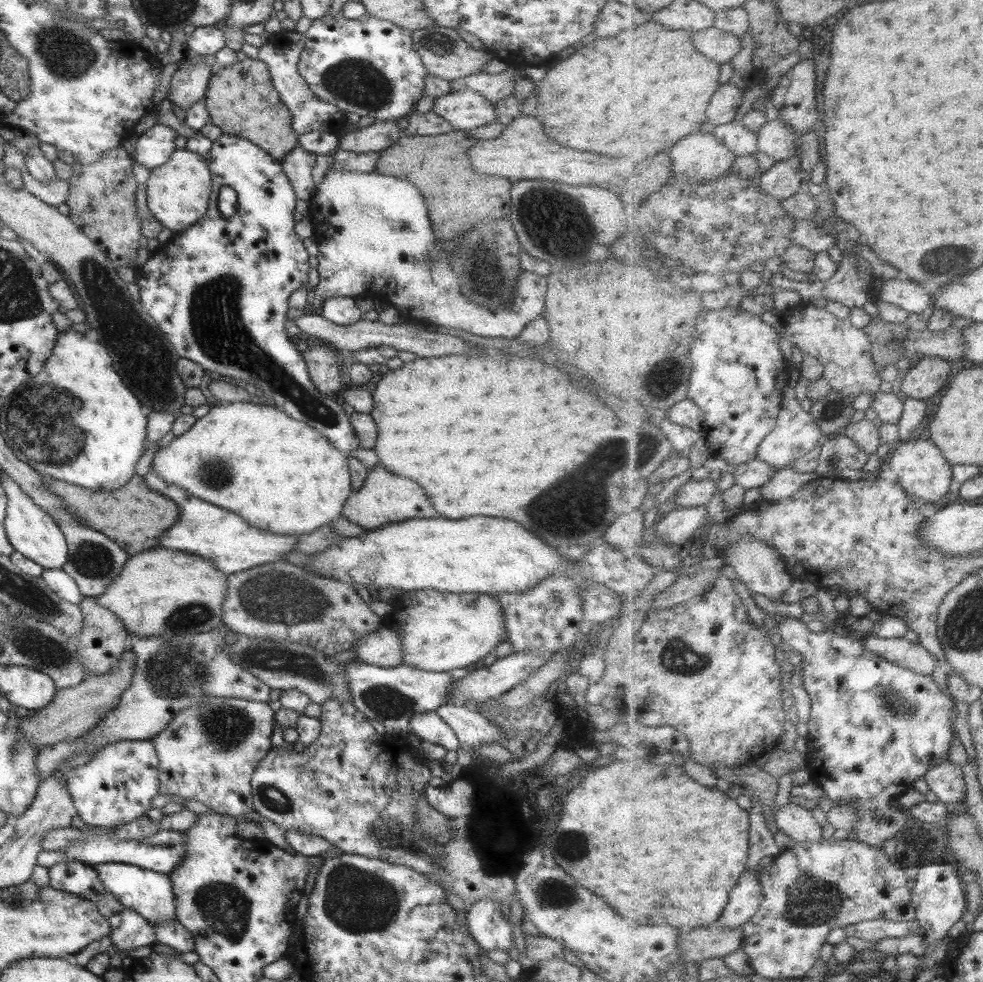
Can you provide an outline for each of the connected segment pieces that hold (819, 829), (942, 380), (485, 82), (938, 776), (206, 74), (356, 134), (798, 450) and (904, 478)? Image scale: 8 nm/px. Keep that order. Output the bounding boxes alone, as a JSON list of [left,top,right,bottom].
[[774,802,823,842],[900,357,953,400],[449,66,525,104],[924,760,965,807],[166,57,214,111],[338,119,404,152],[758,366,825,466],[889,438,953,502]]

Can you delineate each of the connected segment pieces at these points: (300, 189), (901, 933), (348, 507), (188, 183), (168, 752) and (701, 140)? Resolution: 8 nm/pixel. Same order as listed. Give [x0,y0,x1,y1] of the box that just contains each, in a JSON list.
[[279,145,314,202],[843,920,919,942],[340,464,440,530],[146,149,211,231],[150,697,274,818],[671,132,737,183]]

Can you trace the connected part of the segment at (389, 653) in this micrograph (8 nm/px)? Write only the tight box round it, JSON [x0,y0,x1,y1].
[352,630,400,668]

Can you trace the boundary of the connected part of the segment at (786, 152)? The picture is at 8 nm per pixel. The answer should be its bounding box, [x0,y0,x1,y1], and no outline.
[758,119,795,162]

